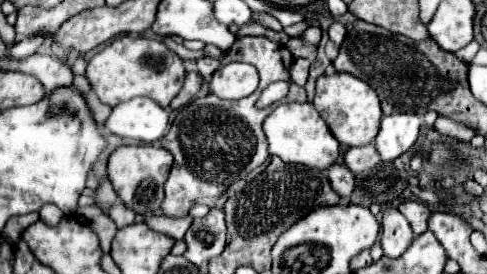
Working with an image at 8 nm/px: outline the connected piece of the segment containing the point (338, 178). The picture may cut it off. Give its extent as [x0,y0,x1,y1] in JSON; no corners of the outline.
[327,163,355,201]

